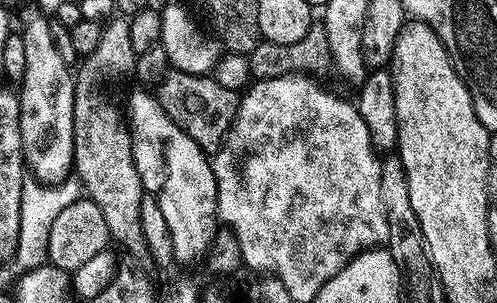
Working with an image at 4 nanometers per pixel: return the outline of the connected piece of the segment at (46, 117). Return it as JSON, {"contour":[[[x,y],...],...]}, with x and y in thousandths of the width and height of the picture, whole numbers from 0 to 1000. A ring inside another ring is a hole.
{"contour":[[[62,53],[48,73],[42,116],[50,139],[50,244],[34,290],[50,541],[60,578],[89,607],[137,591],[151,548],[147,363],[155,264],[143,254],[145,228],[123,178],[115,178],[105,102],[87,53]]]}

